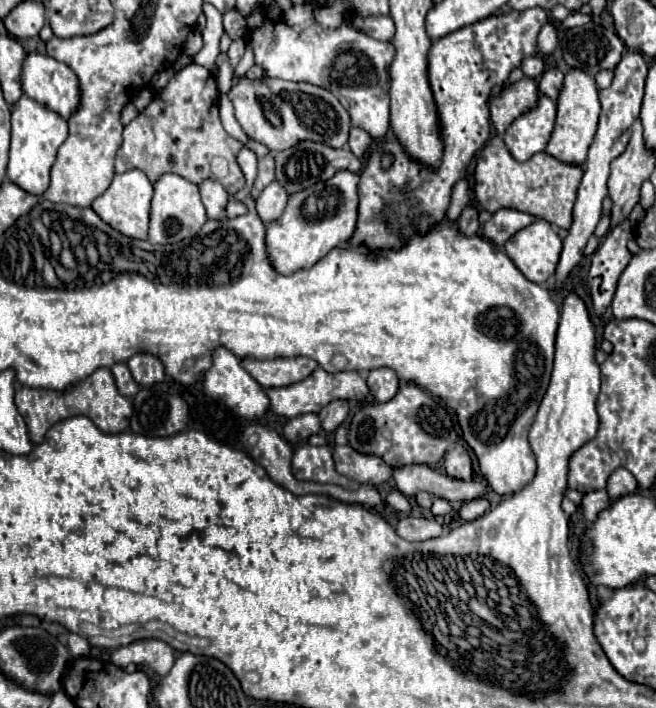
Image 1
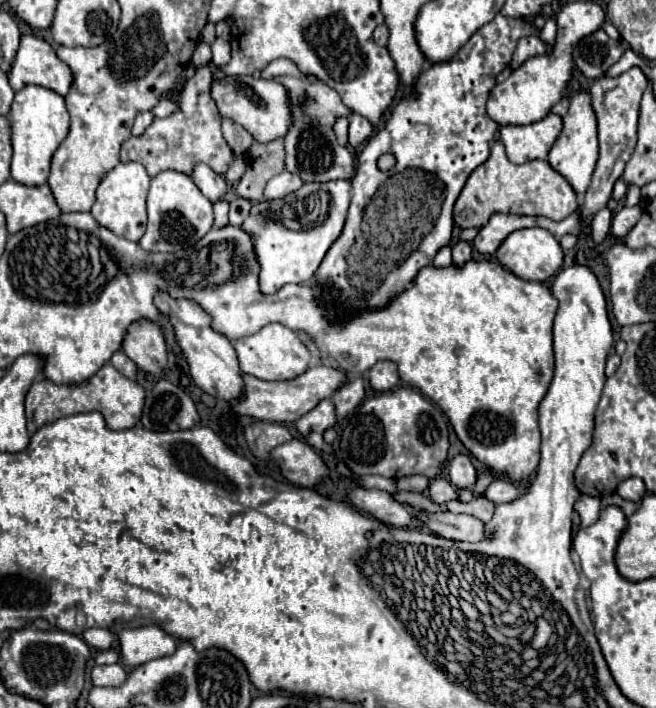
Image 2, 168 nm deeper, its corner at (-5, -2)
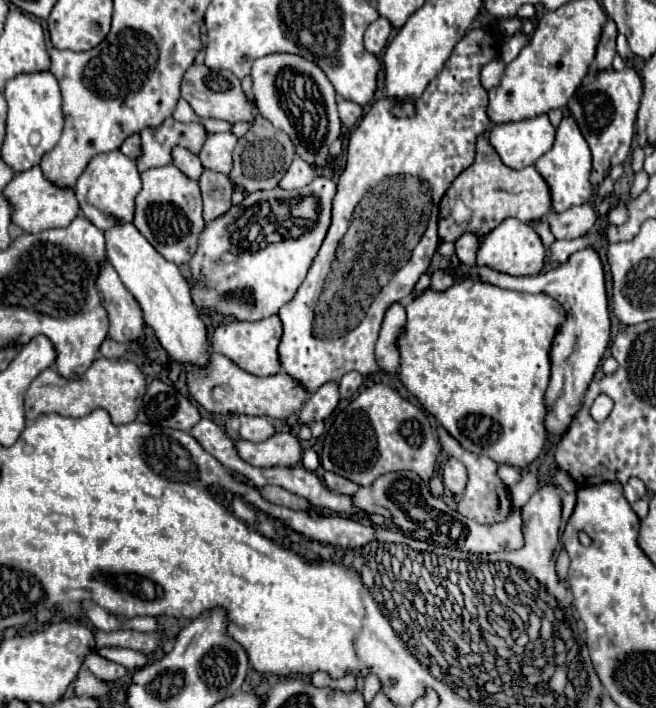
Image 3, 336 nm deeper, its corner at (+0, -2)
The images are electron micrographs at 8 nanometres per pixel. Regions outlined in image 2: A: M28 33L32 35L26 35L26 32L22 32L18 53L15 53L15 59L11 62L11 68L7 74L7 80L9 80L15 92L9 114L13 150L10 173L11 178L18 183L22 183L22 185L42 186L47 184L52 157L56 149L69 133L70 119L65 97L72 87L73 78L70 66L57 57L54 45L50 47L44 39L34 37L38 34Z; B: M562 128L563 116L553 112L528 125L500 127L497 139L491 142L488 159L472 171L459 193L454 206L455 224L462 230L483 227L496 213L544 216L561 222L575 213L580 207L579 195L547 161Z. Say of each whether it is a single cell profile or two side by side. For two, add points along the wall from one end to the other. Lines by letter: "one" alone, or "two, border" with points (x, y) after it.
A: two, border (15, 92), (26, 84), (37, 84), (53, 89), (64, 98)
B: two, border (497, 139), (501, 141), (506, 155), (517, 164), (535, 158), (546, 160)

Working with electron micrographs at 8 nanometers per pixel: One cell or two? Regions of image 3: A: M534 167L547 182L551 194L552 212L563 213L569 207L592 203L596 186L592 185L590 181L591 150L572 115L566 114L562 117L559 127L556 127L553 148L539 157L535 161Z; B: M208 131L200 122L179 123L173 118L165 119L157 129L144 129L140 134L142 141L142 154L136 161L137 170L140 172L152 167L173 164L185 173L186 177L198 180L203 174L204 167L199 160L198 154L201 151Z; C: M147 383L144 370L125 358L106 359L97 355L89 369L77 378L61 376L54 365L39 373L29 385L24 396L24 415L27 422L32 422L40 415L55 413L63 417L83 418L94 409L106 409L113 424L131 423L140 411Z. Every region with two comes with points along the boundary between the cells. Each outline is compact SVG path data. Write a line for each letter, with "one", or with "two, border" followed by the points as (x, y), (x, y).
A: one
B: two, border (197, 154), (185, 146), (176, 145), (171, 150), (172, 163)
C: one

